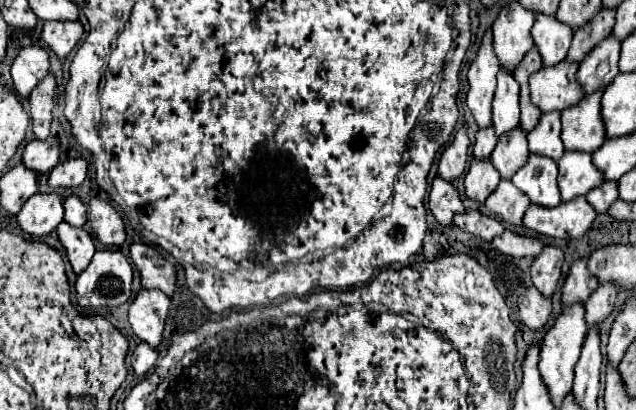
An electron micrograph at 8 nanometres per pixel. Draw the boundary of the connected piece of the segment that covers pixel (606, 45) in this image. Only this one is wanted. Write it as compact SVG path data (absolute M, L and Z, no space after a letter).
M611 35L609 39L603 39L579 65L577 81L583 87L583 97L607 89L613 83L613 77L617 77L619 73L619 47L619 41Z

